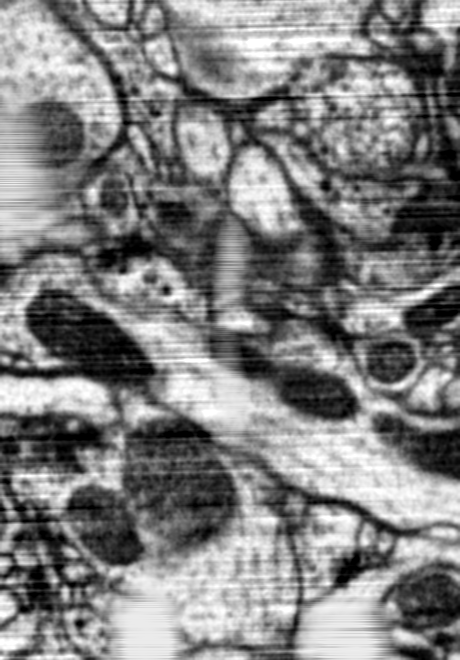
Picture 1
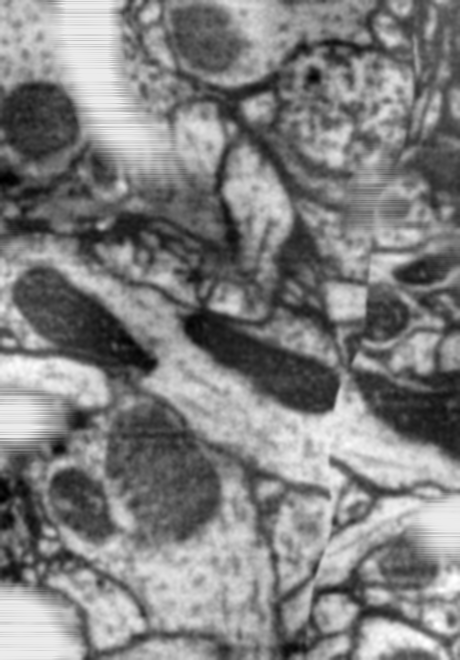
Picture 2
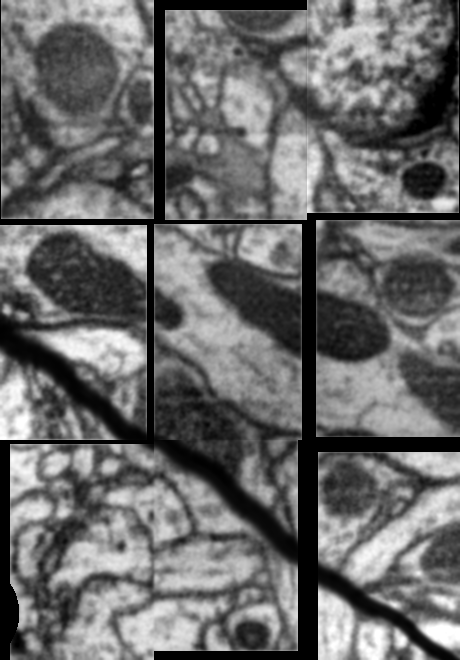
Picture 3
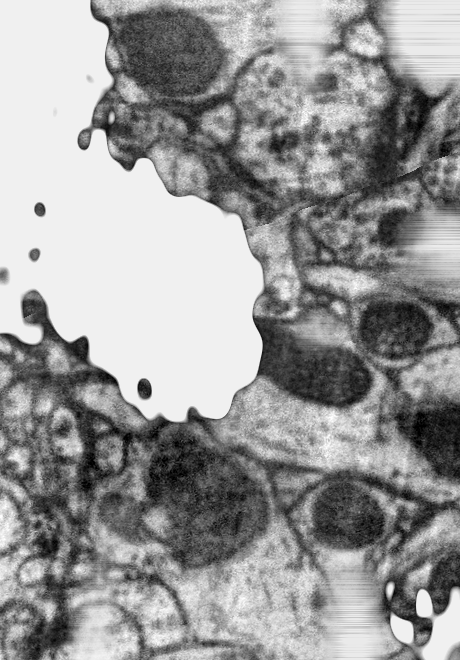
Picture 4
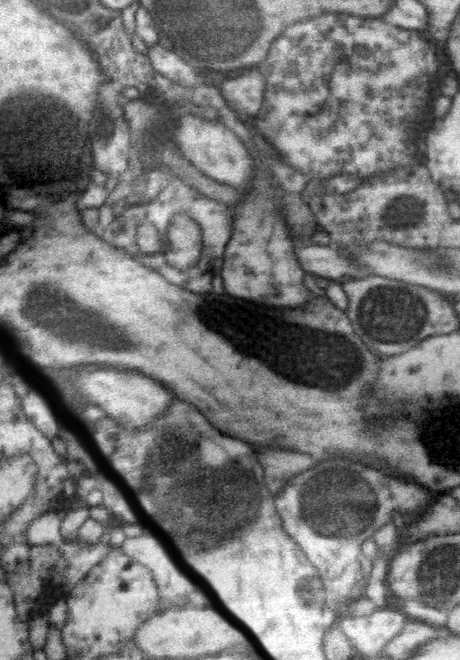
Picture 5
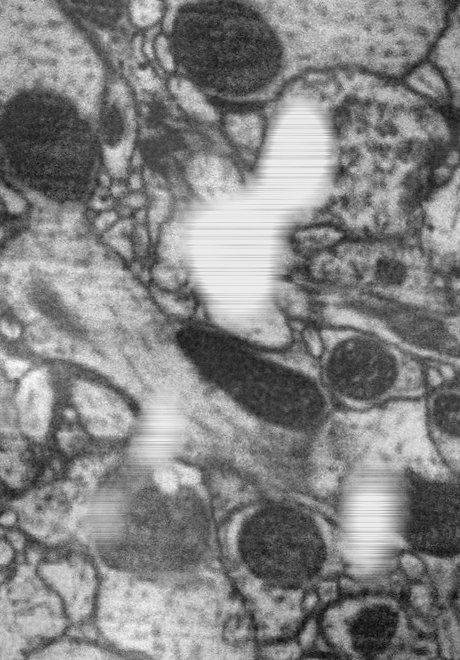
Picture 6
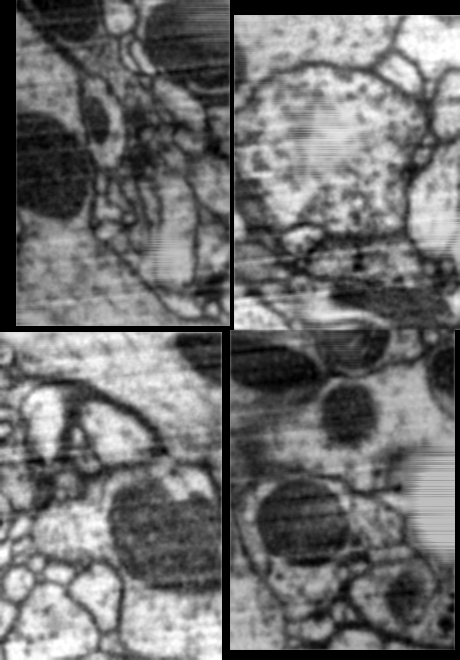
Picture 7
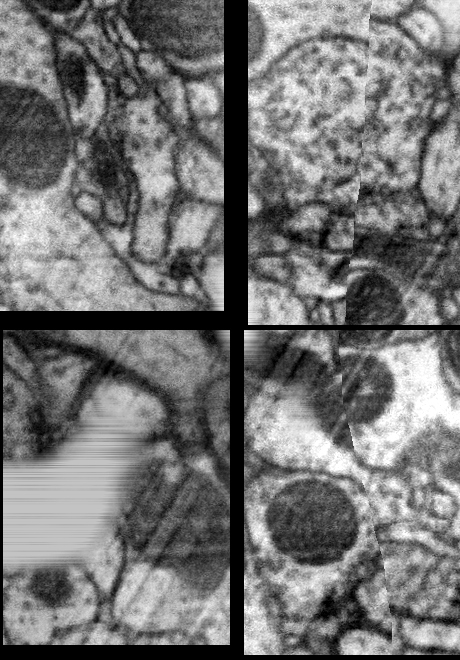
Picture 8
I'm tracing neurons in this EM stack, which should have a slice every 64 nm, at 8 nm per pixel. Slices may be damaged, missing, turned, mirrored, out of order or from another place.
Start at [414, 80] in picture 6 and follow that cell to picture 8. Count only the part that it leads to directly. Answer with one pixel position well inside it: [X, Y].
[421, 23]

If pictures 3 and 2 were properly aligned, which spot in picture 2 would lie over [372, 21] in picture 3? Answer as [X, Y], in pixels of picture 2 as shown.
[338, 87]

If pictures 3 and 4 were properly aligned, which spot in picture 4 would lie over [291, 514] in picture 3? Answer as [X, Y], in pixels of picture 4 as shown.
[318, 557]

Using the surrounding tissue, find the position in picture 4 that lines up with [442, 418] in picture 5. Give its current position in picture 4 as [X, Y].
[446, 433]

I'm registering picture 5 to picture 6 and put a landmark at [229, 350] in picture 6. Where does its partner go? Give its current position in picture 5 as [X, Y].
[254, 319]

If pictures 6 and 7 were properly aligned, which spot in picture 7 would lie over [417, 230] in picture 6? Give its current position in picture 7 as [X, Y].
[402, 215]

